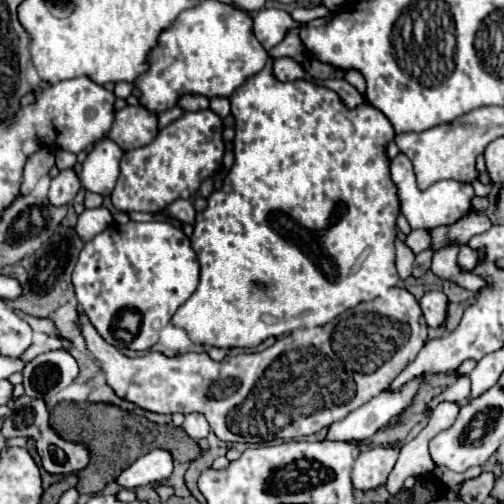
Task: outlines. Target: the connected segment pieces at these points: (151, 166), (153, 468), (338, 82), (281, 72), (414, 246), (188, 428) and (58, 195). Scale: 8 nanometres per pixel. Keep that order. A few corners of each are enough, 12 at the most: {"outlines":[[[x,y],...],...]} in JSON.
{"outlines":[[[184,113],[124,153],[112,203],[154,213],[222,165],[220,117]],[[166,449],[136,459],[116,483],[124,489],[164,483],[174,469]],[[346,79],[314,81],[334,89],[350,109],[364,97]],[[294,59],[274,61],[274,75],[280,81],[296,81],[306,71]],[[412,231],[406,245],[420,253],[430,247],[428,231]],[[202,413],[186,415],[184,431],[200,441],[210,433]],[[72,169],[60,171],[50,185],[48,201],[68,205],[80,189]]]}

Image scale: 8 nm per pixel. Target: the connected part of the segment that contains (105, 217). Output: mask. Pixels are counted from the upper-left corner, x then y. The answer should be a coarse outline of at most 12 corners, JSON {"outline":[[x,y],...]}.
{"outline":[[106,207],[86,209],[78,215],[76,233],[90,241],[112,225]]}

